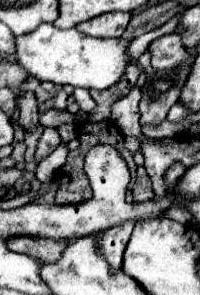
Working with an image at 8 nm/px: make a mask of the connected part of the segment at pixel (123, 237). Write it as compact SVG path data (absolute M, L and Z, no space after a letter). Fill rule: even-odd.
M130 220L126 224L114 226L108 232L104 232L104 238L102 238L102 256L106 256L106 260L110 264L110 272L116 272L116 270L122 268L122 254L124 254L124 248L128 244L128 238L132 234L134 224L136 222Z

